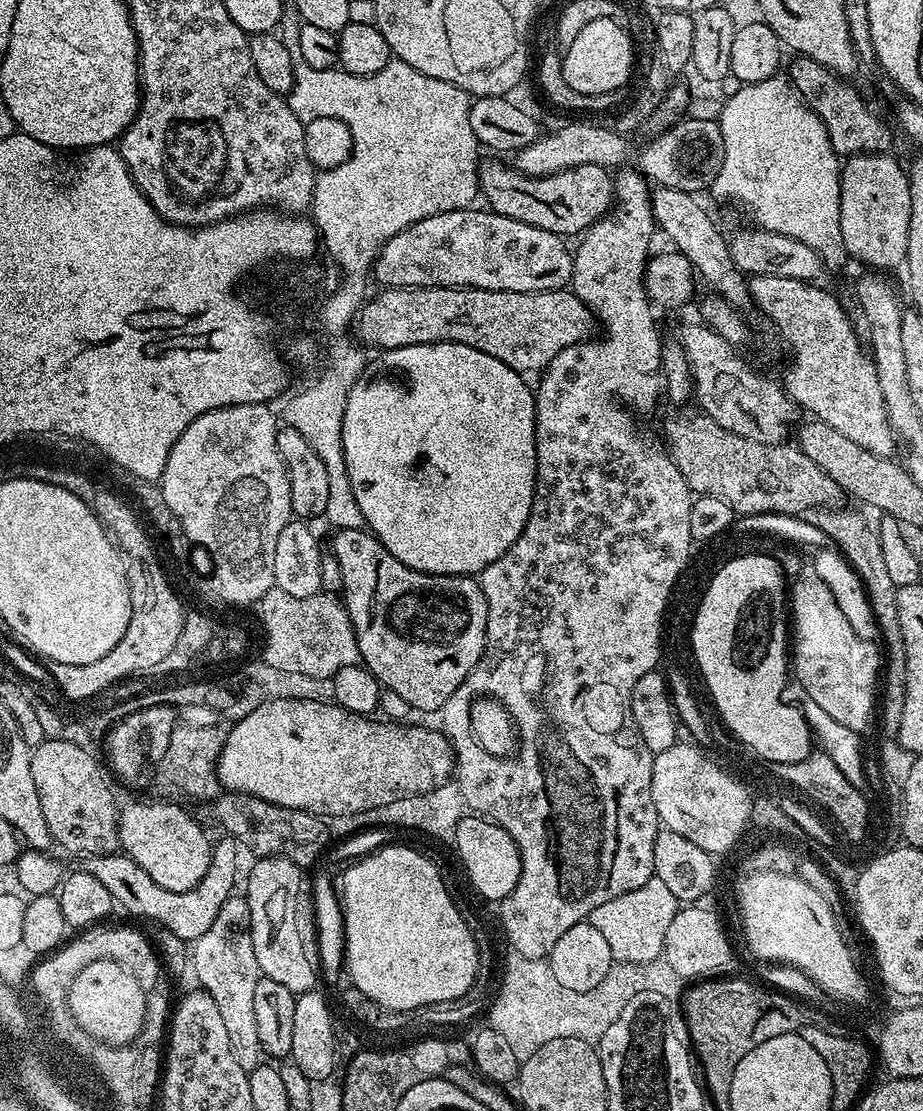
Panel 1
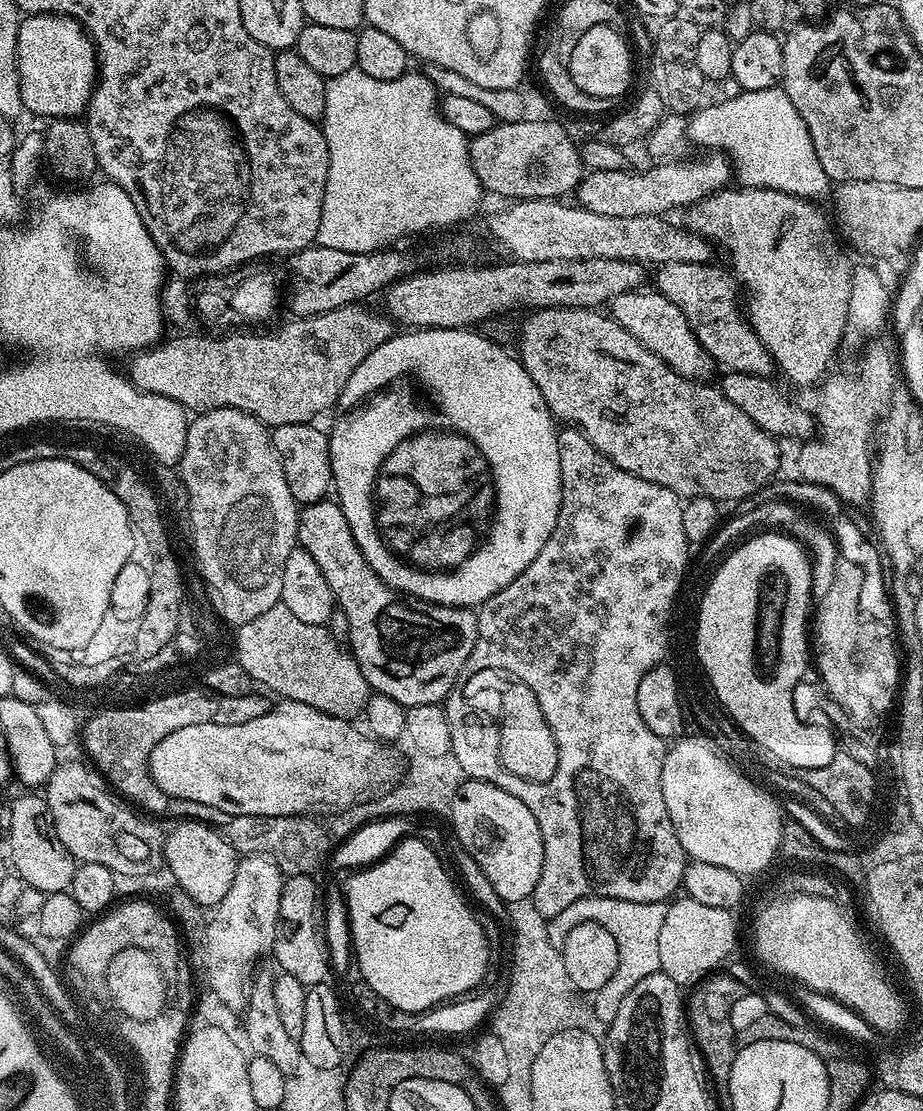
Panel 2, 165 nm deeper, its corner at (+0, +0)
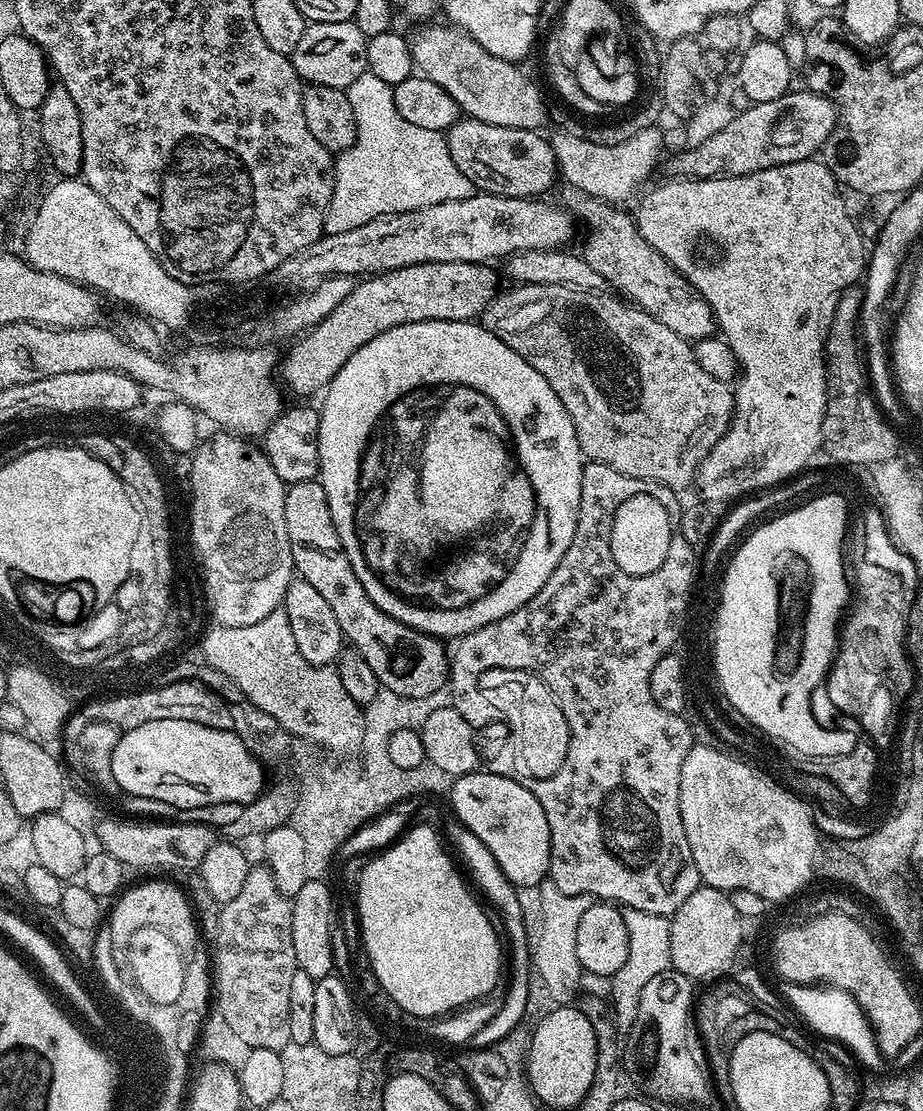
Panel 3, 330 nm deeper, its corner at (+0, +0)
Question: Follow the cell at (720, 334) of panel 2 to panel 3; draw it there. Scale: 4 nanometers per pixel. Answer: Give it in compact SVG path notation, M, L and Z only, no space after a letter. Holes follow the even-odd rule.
M581 195L574 212L584 219L588 233L584 236L582 255L590 267L598 270L606 278L613 293L623 294L636 307L646 314L658 318L662 326L670 326L674 334L683 340L695 342L713 335L717 331L716 319L710 306L690 286L690 282L636 228L636 221L631 215L623 212L623 207L612 202L595 200L592 196ZM580 215L580 216L579 216ZM625 292L625 293L624 293ZM628 295L628 296L627 296Z

